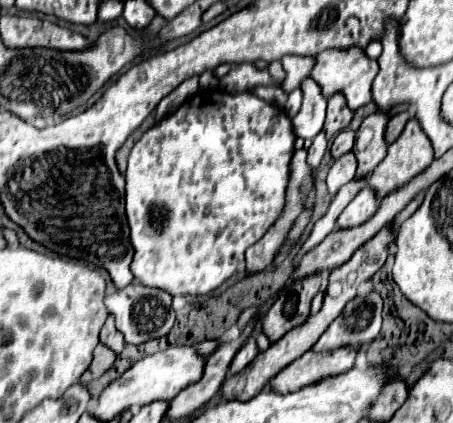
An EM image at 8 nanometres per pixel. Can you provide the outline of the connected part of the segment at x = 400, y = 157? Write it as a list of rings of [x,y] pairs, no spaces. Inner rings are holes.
[[[412,116],[406,122],[406,128],[402,130],[402,134],[388,146],[386,158],[376,166],[376,170],[370,174],[368,182],[372,184],[372,188],[376,188],[376,196],[384,198],[384,194],[390,194],[392,190],[404,186],[410,178],[414,178],[420,170],[424,170],[432,160],[434,160],[432,142],[424,134],[424,130],[420,128],[420,122],[416,120],[416,116]]]

